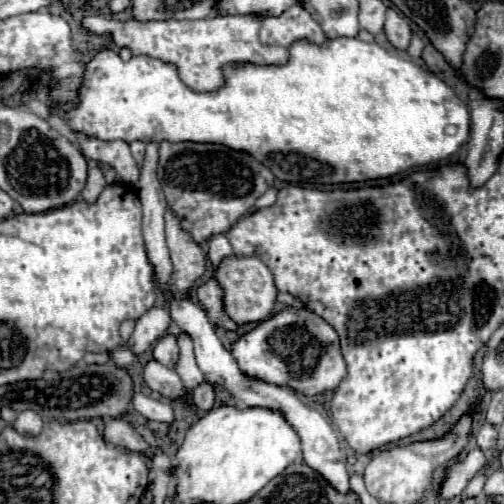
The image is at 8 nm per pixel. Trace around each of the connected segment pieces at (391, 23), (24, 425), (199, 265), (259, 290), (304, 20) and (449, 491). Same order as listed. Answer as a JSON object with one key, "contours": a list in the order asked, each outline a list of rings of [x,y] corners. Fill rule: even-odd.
{"contours":[[[[388,9],[388,15],[386,15],[386,25],[384,25],[384,31],[386,31],[386,37],[390,41],[390,45],[404,53],[410,45],[410,39],[412,39],[412,31],[410,31],[410,25],[408,25],[408,19],[394,11],[394,9]]],[[[26,411],[26,413],[20,413],[12,425],[14,425],[14,429],[18,429],[18,433],[26,433],[26,435],[34,437],[42,431],[42,417],[34,411]]],[[[166,207],[166,243],[174,265],[174,281],[182,293],[188,293],[190,287],[204,275],[208,257],[204,247],[196,243],[180,223],[182,219]]],[[[238,255],[224,257],[214,269],[214,279],[224,291],[224,309],[234,323],[238,325],[250,321],[258,323],[258,321],[266,321],[268,315],[272,315],[276,307],[278,289],[274,285],[274,277],[270,269],[258,257],[238,257]]],[[[294,5],[280,17],[266,17],[260,29],[260,41],[264,45],[286,45],[308,39],[310,43],[322,45],[326,41],[320,25],[310,17],[302,5]]],[[[478,447],[470,449],[464,459],[458,459],[456,463],[452,463],[446,469],[444,479],[440,483],[440,491],[438,491],[440,499],[450,501],[450,499],[460,497],[464,493],[466,485],[470,483],[470,479],[484,467],[484,463],[486,463],[486,457]]]]}

